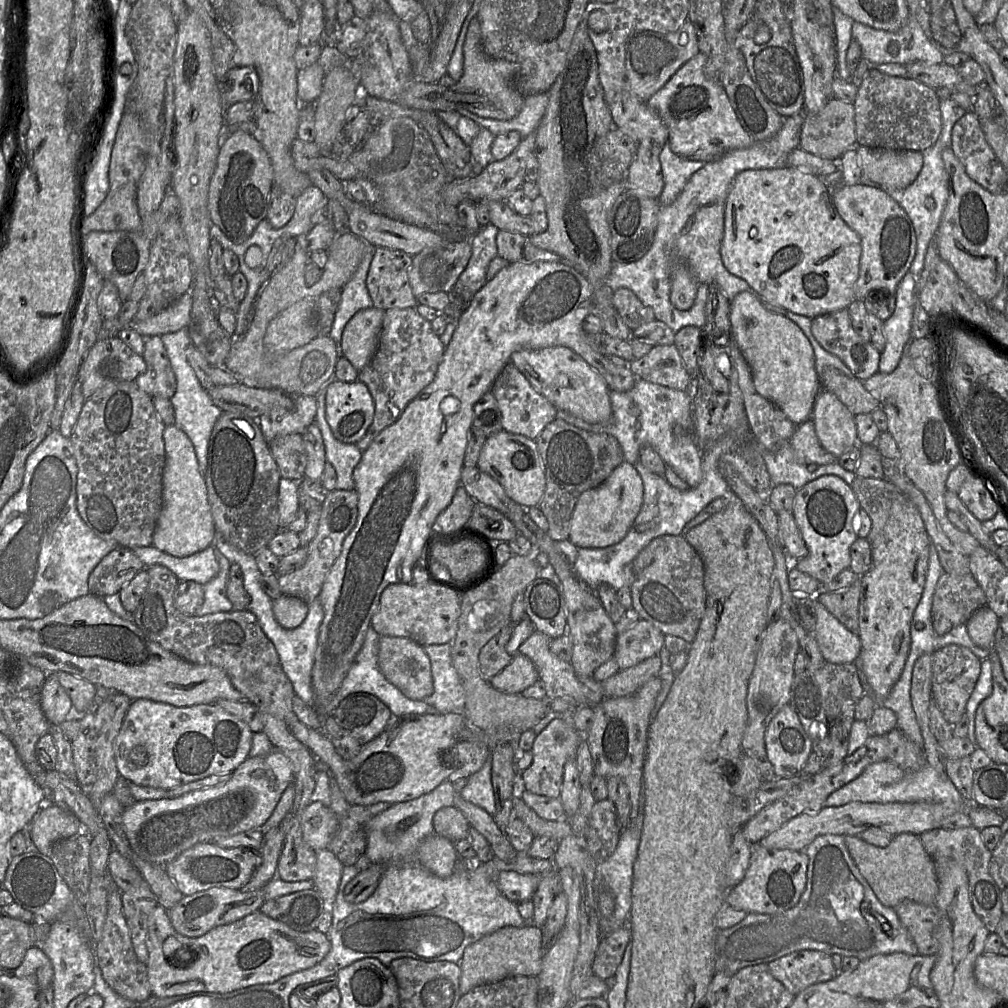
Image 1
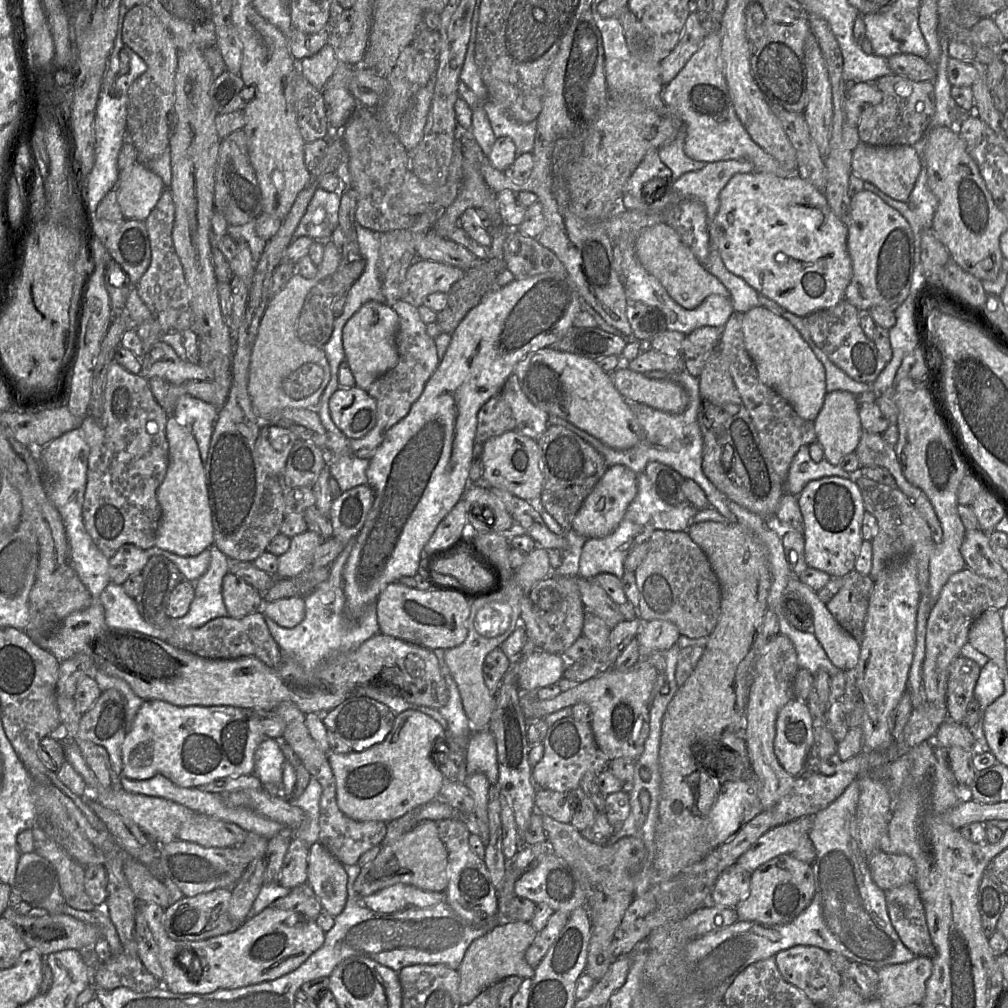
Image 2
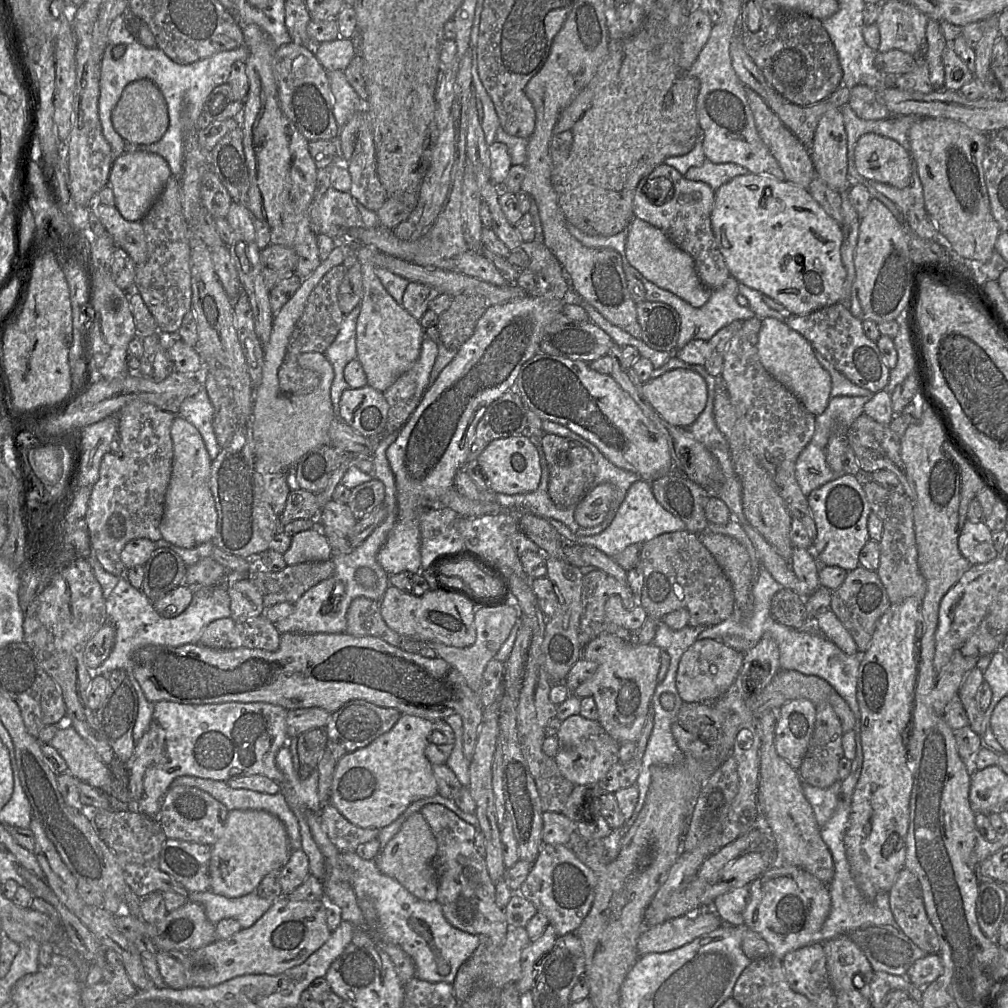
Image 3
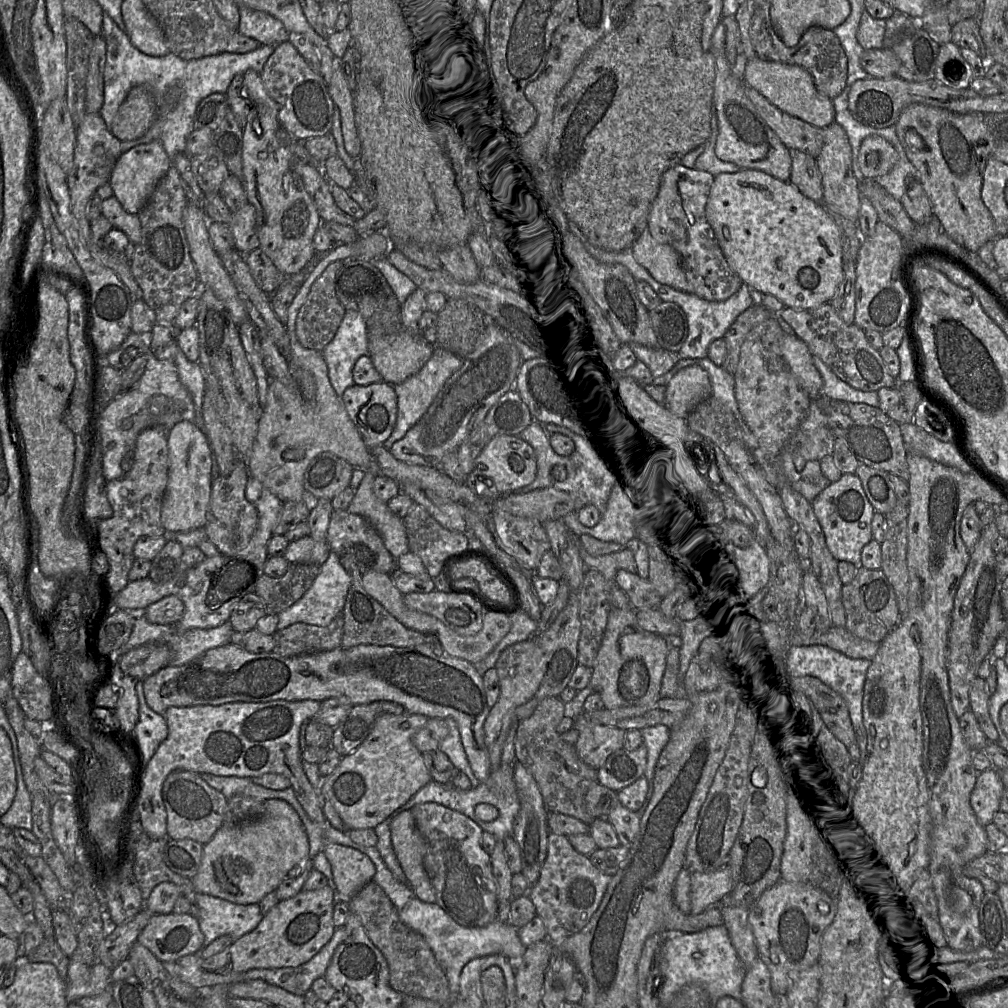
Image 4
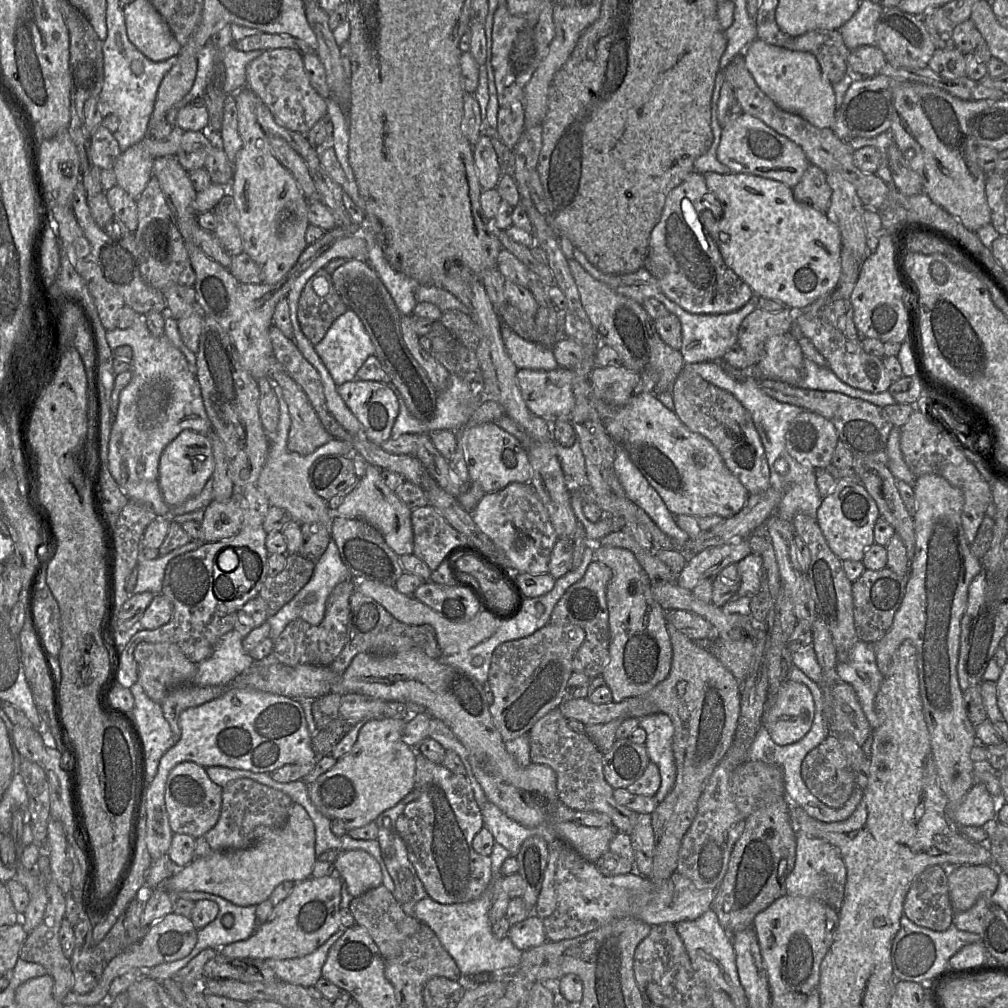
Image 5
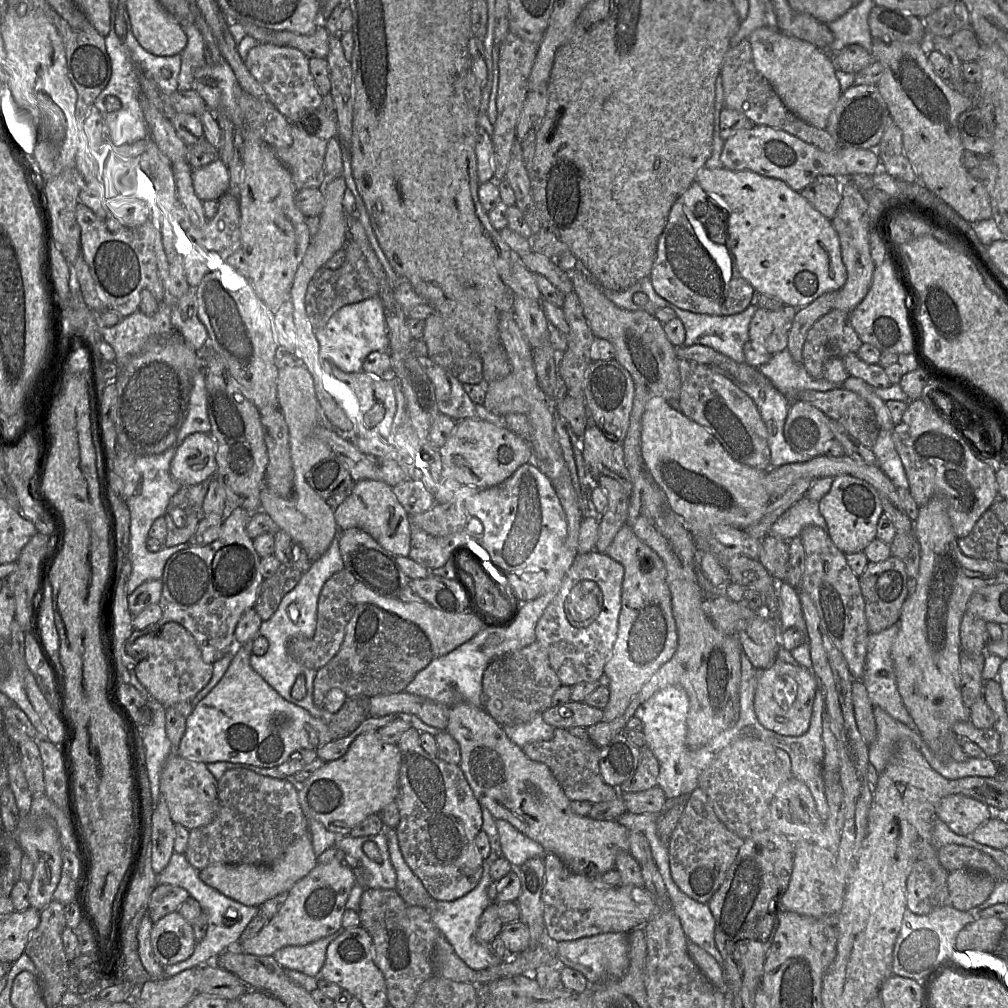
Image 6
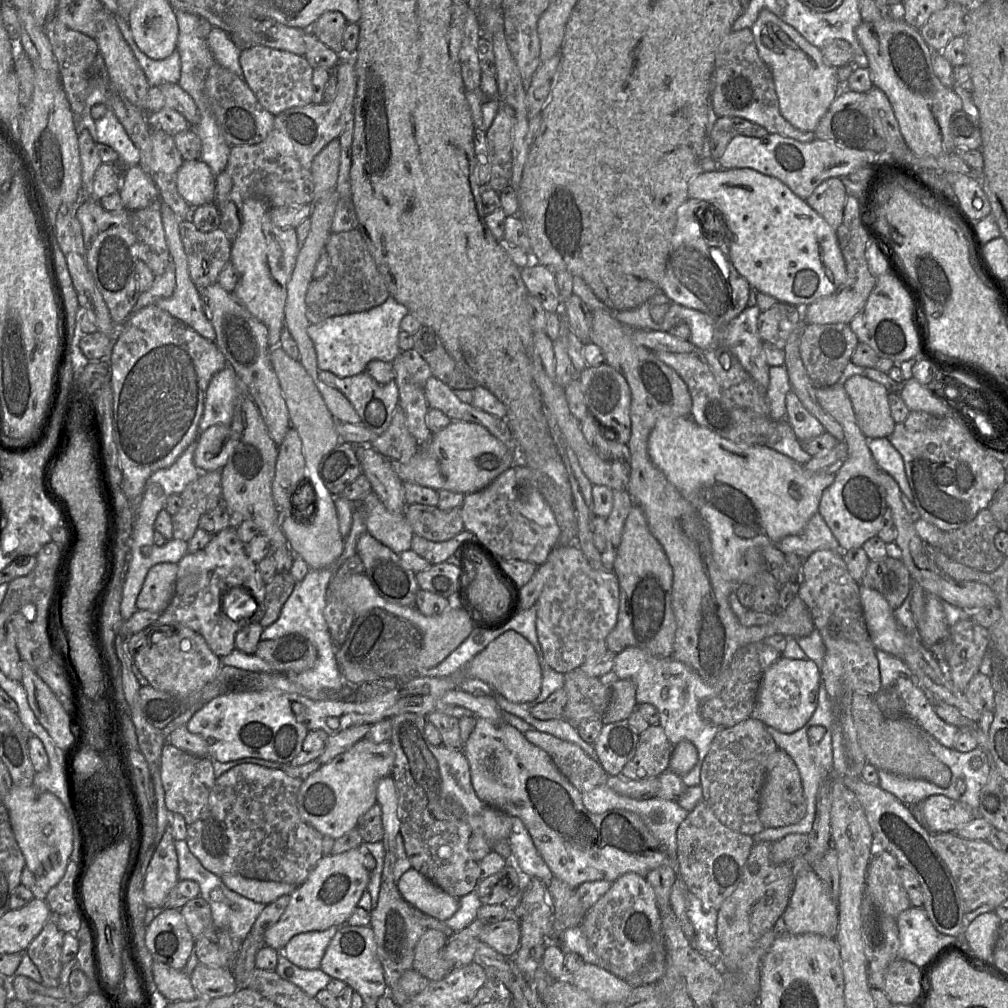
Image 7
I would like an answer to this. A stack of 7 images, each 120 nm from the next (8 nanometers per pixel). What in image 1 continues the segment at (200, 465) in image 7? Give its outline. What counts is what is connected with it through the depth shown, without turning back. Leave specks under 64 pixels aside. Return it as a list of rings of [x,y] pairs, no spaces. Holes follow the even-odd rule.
[[[175,424],[163,432],[165,465],[162,476],[162,508],[152,546],[175,557],[186,557],[213,546],[215,526],[208,503],[205,477],[199,470],[194,445]]]

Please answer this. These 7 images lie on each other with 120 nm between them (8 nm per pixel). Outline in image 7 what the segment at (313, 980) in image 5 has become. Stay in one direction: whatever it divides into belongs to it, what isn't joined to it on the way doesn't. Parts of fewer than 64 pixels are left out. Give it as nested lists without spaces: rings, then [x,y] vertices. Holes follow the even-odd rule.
[[[348,919],[342,924],[332,926],[323,931],[310,931],[300,933],[293,936],[289,942],[282,949],[283,955],[294,965],[301,969],[314,970],[320,969],[322,958],[326,952],[326,949],[337,931],[347,925]]]

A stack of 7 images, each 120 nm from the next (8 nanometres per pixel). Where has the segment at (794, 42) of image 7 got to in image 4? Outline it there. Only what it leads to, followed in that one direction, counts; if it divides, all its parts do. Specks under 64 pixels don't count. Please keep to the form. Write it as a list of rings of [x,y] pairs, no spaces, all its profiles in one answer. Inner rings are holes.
[[[754,57],[748,59],[746,63],[743,81],[781,111],[815,127],[826,128],[835,122],[835,109],[832,99],[817,91],[811,74],[800,66],[765,61]]]

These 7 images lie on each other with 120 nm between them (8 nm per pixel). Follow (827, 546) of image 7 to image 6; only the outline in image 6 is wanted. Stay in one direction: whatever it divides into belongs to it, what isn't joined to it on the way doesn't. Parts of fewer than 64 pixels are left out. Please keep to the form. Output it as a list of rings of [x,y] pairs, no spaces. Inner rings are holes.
[[[803,496],[772,525],[770,534],[790,541],[800,537],[806,526],[818,526],[826,530],[827,525],[819,511],[819,502]]]

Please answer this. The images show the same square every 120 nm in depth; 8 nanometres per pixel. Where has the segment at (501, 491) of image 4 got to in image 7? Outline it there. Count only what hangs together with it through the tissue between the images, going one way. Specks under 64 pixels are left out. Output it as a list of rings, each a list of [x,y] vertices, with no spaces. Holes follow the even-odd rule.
[[[451,421],[445,428],[433,433],[430,440],[420,446],[407,463],[394,464],[394,468],[403,483],[411,482],[437,491],[449,490],[468,494],[487,487],[514,463],[515,457],[512,452],[484,426],[474,422]]]

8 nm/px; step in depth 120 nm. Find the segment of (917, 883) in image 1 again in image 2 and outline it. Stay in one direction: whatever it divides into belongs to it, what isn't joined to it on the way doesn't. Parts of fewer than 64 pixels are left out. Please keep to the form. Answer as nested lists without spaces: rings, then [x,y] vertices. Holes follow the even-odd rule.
[[[878,849],[866,857],[866,861],[873,881],[883,891],[915,883],[915,864],[908,855]]]

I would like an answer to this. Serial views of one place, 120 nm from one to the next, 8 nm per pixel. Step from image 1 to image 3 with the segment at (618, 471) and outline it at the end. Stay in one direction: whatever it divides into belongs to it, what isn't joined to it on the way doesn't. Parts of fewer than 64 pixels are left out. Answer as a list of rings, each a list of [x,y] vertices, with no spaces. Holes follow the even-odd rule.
[[[609,483],[599,484],[587,492],[577,503],[575,521],[580,527],[594,527],[606,518],[615,498],[614,488]]]

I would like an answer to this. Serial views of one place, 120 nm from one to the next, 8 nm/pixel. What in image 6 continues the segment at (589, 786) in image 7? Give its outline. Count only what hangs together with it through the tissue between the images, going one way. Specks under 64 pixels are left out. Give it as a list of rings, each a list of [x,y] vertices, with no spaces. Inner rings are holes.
[[[556,728],[553,738],[528,743],[523,751],[532,760],[546,764],[571,801],[589,801],[593,804],[621,797],[619,789],[607,784],[600,772],[600,748],[590,739],[577,737],[566,728]]]

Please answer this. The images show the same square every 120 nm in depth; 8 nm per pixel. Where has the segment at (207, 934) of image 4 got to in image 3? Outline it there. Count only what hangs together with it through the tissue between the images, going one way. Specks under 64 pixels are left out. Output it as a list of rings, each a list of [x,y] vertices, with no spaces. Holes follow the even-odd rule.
[[[207,890],[190,893],[188,900],[200,904],[208,920],[214,925],[222,919],[233,918],[239,922],[242,929],[251,927],[274,903],[261,898],[256,891],[229,898]]]

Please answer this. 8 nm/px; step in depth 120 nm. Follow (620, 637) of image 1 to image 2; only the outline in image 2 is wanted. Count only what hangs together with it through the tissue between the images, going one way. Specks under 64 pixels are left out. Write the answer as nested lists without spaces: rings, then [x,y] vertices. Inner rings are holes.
[[[652,620],[641,622],[636,635],[640,658],[647,657],[654,652],[668,650],[676,644],[679,635],[678,627],[670,621]]]

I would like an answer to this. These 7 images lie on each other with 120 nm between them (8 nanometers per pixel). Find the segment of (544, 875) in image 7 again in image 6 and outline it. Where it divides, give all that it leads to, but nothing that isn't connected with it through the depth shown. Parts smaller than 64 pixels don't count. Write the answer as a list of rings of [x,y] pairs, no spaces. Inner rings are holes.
[[[497,819],[496,826],[503,857],[513,867],[519,868],[531,858],[546,856],[547,853],[538,842],[523,834],[508,821]]]

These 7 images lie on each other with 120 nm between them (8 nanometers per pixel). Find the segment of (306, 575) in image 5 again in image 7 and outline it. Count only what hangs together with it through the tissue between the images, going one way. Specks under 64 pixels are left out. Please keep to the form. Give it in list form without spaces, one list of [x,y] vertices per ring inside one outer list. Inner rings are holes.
[[[287,572],[276,573],[272,580],[265,584],[265,612],[259,622],[263,628],[270,626],[279,618],[281,609],[291,595],[295,583],[290,572]]]

